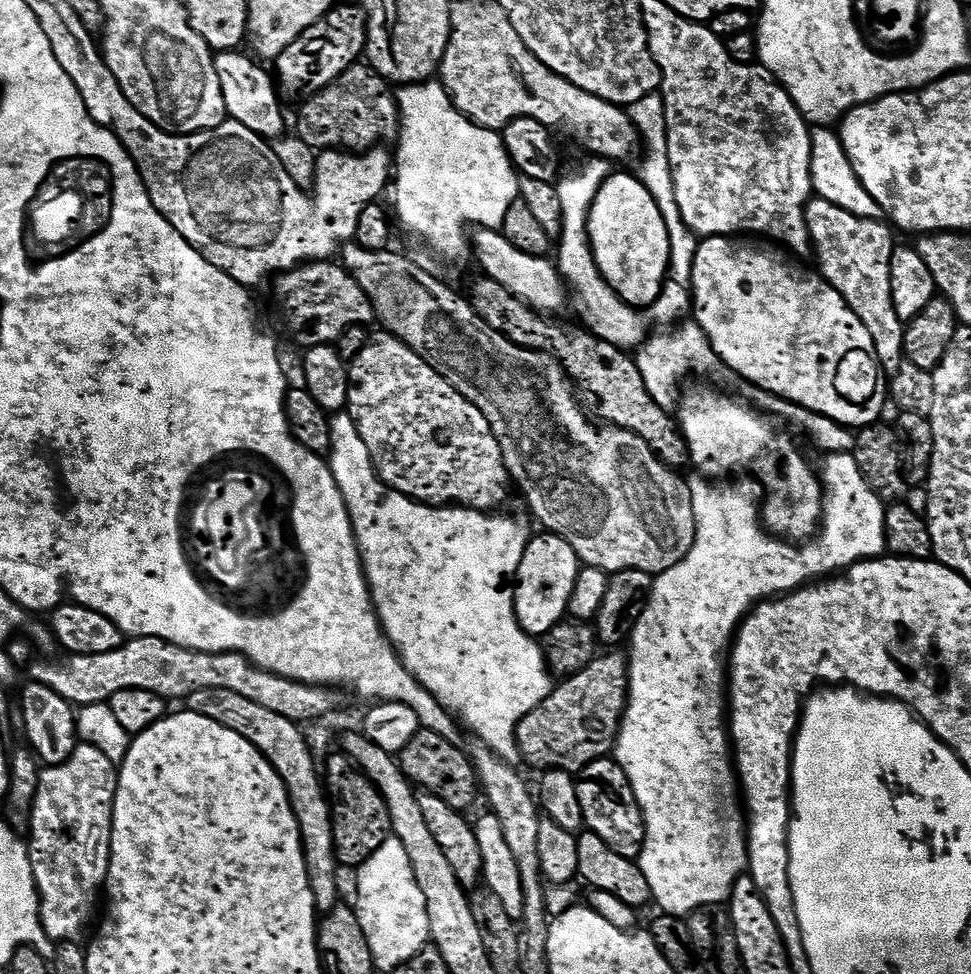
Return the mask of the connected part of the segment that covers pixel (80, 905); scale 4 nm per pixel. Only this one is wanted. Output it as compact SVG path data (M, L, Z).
M83 742L77 743L70 758L61 765L45 767L40 773L38 782L38 794L34 798L34 810L32 811L32 826L26 833L26 843L30 854L30 866L34 870L34 882L40 895L40 921L46 930L49 940L53 942L76 942L81 938L84 927L92 920L92 911L96 908L96 899L101 899L102 889L108 879L108 863L110 862L110 850L112 849L112 811L116 801L116 782L118 779L118 766L106 756L104 750L95 748Z

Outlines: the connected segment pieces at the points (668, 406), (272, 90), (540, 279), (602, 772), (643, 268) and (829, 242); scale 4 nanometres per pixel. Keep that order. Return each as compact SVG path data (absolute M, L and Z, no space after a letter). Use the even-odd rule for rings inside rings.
M694 320L681 321L669 332L671 333L651 335L645 339L641 348L637 349L634 354L636 365L642 374L642 380L646 383L646 390L649 391L650 398L653 398L654 402L667 413L677 409L682 395L682 390L677 385L691 371L716 380L726 376L724 363L718 358L713 347L710 346L705 331Z
M243 51L215 53L214 61L218 82L222 86L222 98L226 102L229 117L236 120L246 130L254 130L254 134L263 136L269 142L275 142L285 135L284 112L280 109L281 93L273 73L268 72L263 63L257 62L251 55L243 56Z
M477 227L471 233L470 248L474 253L474 260L476 256L481 270L484 271L481 273L487 279L506 286L510 294L514 294L537 312L541 314L560 312L564 308L564 303L570 300L569 293L566 291L566 281L555 263L543 256L522 254L522 250L517 250L515 246L510 246L510 242L506 242L503 231Z
M612 758L590 762L579 772L576 786L587 831L598 834L614 854L639 861L644 848L644 815L622 766Z
M613 171L605 178L588 210L588 242L602 278L616 291L618 298L622 298L622 302L631 308L651 308L669 275L670 236L658 203L651 197L650 190L641 182L639 175Z
M819 198L808 201L804 221L810 230L814 257L820 263L819 275L830 286L834 286L838 294L842 294L848 308L854 310L862 326L870 330L870 338L874 338L874 350L885 373L897 372L904 360L906 324L898 318L898 310L894 310L894 298L890 290L893 229L883 219L858 218L850 214L850 210L842 210L842 206L834 206Z

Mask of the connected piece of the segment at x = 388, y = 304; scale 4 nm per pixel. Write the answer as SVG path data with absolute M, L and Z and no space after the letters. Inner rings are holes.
M349 242L342 248L342 266L356 279L358 286L366 290L379 327L410 346L414 354L424 357L462 398L474 402L474 406L482 410L504 451L509 469L532 468L536 476L522 477L520 488L533 514L540 519L544 527L541 529L570 542L581 565L609 574L622 570L659 574L670 570L670 566L678 566L678 562L690 554L696 537L691 483L687 479L684 481L679 471L667 468L638 434L611 426L601 427L601 432L596 432L597 425L584 417L576 401L577 393L567 373L552 356L510 342L510 338L482 322L472 308L471 299L464 297L463 300L438 277L392 251L375 252ZM591 464L596 467L596 476L584 476L584 468Z

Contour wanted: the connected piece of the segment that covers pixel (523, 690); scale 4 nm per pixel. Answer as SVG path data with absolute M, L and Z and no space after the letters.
M336 414L330 423L334 482L338 482L338 490L342 490L352 529L356 532L360 565L368 579L368 592L384 637L391 642L405 670L423 688L430 690L447 712L459 718L475 739L481 740L503 760L511 761L518 722L538 707L554 687L554 677L544 662L543 647L524 633L516 617L514 581L530 531L512 516L459 506L421 504L419 500L403 496L381 482L372 465L370 450L366 450L366 442L362 442L352 417Z

